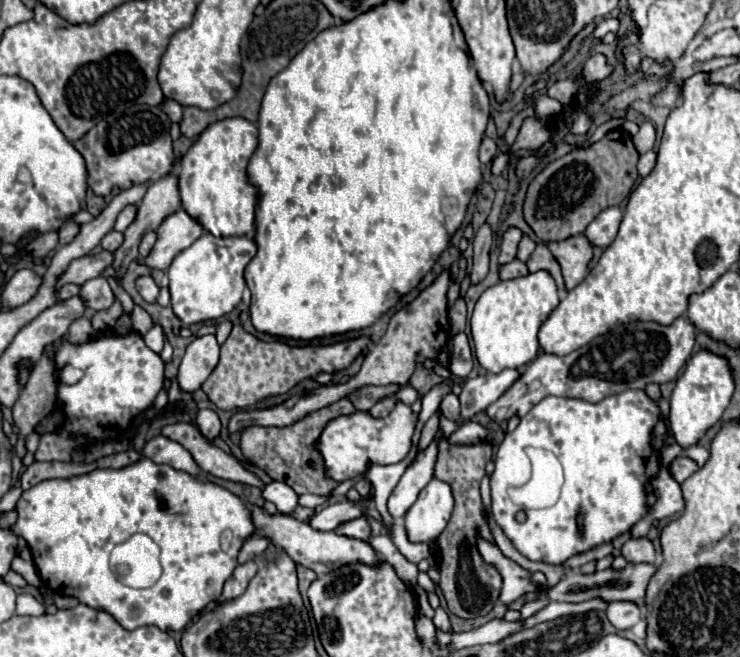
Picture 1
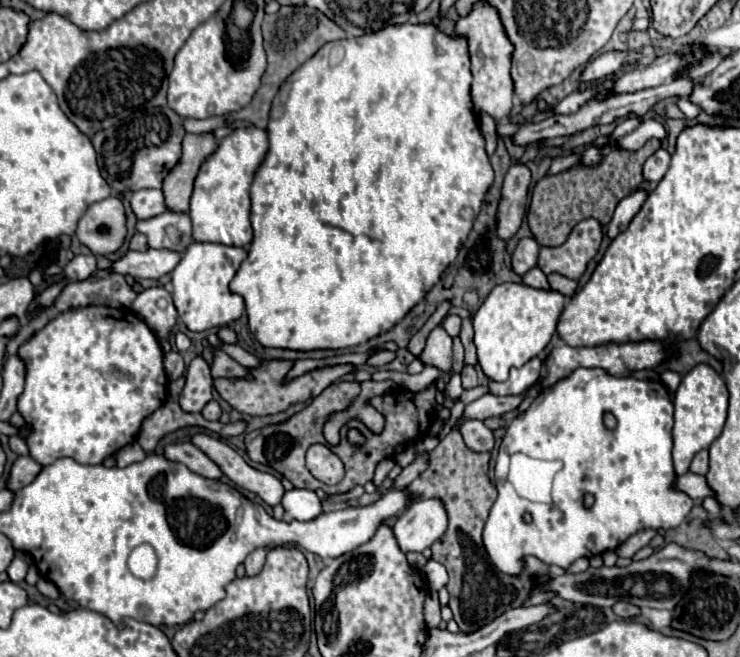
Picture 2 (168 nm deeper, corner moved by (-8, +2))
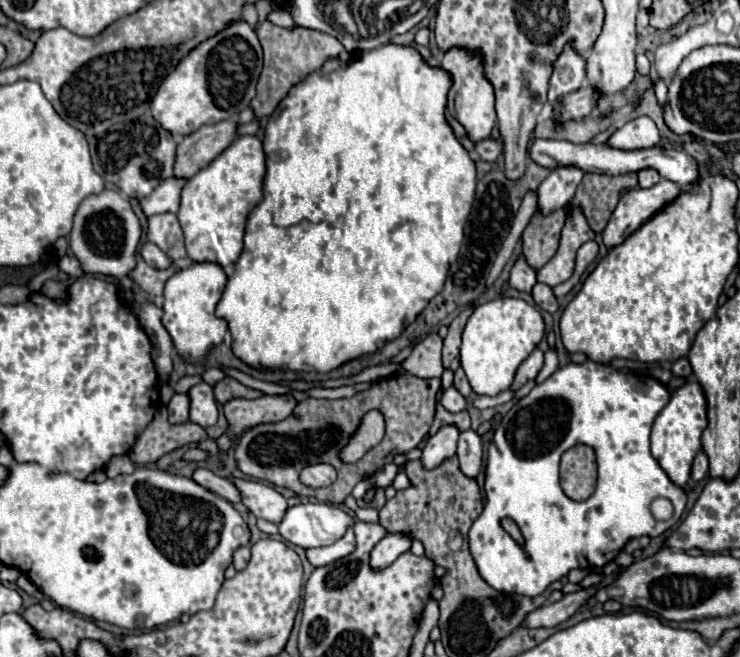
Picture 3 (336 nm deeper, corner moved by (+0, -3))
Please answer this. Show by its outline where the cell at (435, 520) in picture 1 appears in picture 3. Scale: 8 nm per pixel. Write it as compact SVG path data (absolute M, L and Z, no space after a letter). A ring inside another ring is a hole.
M388 533L372 551L372 567L388 567L396 557L410 551L414 537L408 533Z

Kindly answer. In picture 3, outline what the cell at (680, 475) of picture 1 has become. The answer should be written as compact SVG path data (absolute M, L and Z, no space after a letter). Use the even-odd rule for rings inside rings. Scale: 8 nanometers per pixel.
M700 451L692 463L692 481L702 481L708 475L708 459L704 451Z

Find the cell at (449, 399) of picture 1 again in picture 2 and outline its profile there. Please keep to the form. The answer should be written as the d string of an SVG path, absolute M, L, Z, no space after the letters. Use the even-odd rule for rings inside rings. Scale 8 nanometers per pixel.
M466 420L460 426L460 434L472 452L490 452L494 446L492 430L486 428L480 420Z

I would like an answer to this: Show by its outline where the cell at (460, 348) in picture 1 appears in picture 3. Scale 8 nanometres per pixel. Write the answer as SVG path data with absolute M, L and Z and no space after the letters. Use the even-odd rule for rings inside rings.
M452 385L452 387L448 387L448 389L444 391L444 395L442 395L442 405L444 405L448 411L456 413L456 411L466 409L466 407L468 407L468 401L466 401L466 399L462 397L462 393Z

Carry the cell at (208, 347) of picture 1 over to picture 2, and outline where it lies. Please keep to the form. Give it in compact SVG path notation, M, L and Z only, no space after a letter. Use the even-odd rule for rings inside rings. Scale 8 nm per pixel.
M202 356L194 358L188 374L186 386L180 394L180 406L184 412L202 412L202 408L212 400L212 376L210 366Z

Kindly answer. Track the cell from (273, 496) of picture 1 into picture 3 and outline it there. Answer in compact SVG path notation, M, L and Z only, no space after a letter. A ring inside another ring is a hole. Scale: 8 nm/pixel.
M298 503L288 507L278 523L280 535L298 547L322 547L338 541L352 525L352 517L328 503Z

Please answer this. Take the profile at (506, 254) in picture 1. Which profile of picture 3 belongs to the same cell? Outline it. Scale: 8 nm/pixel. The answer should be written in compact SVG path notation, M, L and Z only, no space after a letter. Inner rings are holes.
M520 255L510 271L510 287L518 289L518 291L528 291L534 287L536 283L536 271L528 265L528 261L524 259L524 255Z

